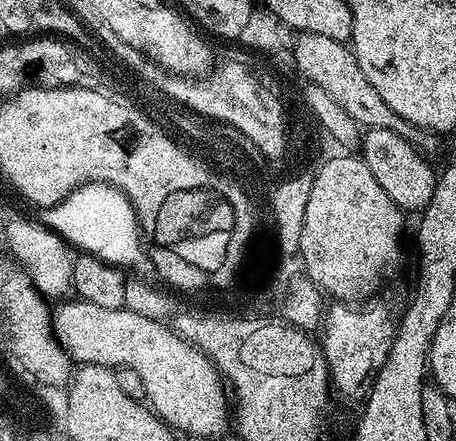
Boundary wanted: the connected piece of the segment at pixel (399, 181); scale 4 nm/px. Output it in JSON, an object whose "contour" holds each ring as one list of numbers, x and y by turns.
{"contour":[[387,128,366,129,361,139,359,154,365,159,367,168,371,168,371,176,379,180,379,188,383,188,383,192,387,192,387,196,391,196,391,200,395,200,395,204,401,207,402,211,424,210,435,192,438,175,435,170,433,174,433,166,429,163,432,161,416,146]]}

